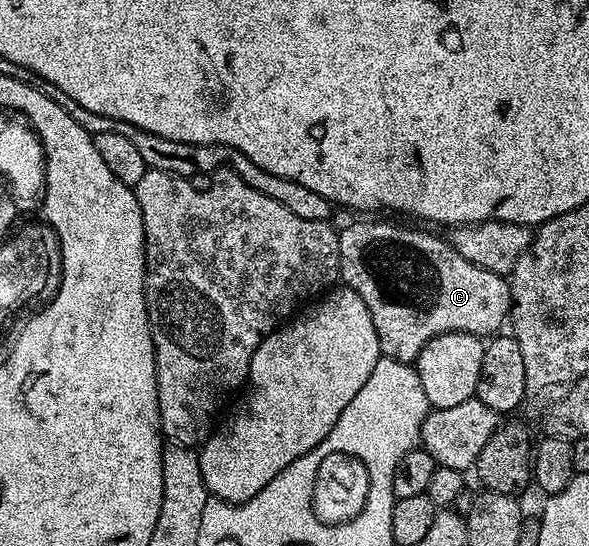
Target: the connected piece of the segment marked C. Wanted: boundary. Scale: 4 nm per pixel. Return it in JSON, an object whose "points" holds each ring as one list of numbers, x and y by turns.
{"points":[[359,218,356,224,351,224,348,228,340,227,339,233,339,274,342,283,351,288,365,302,369,314,373,318,373,330,377,330,377,342,379,351,384,356,400,360,406,364,411,364,421,354,421,350,433,337,441,335,442,332,468,332,480,338,490,337,498,333,499,328,508,323,511,314,511,286,504,277,493,274,473,262,469,258,461,258,457,250,451,245,450,239,434,236,431,232,414,232,411,228,402,228,399,224,382,224,379,218]]}

